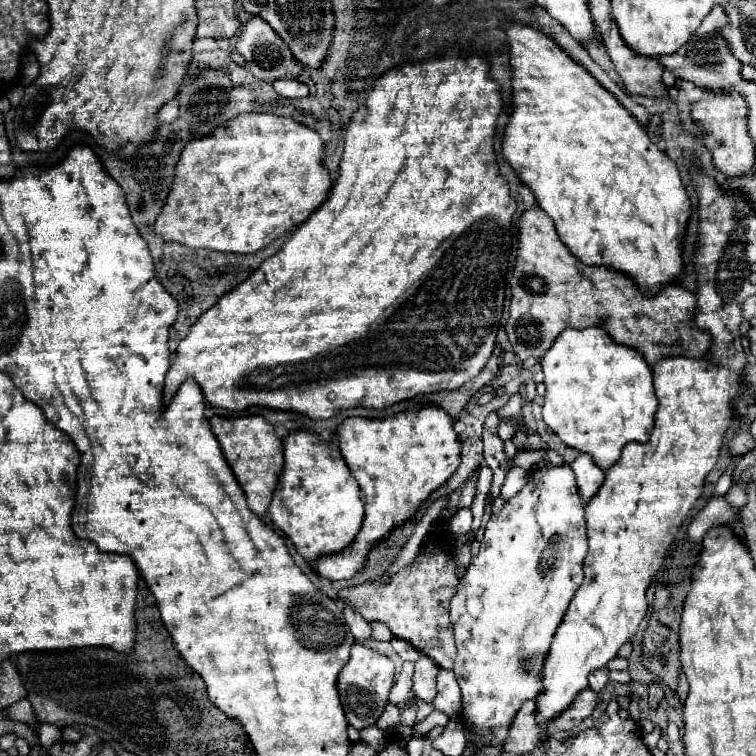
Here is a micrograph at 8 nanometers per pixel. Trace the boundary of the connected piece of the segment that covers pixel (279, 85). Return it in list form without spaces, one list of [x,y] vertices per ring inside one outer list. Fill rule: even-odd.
[[[276,80],[272,82],[272,86],[284,98],[306,98],[308,96],[308,86],[296,80]]]

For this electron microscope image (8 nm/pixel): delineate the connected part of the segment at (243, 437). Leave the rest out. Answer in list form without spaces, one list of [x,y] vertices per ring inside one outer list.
[[[214,416],[210,420],[210,426],[214,428],[214,436],[220,442],[222,454],[226,462],[230,464],[236,480],[240,482],[246,498],[248,498],[248,508],[262,516],[272,500],[274,488],[278,484],[278,478],[282,474],[282,440],[276,436],[274,426],[266,422],[262,416],[244,416],[244,418],[218,418]]]

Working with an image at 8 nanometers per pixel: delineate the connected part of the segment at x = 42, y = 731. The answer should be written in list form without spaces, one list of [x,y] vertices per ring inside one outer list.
[[[43,723],[38,730],[39,743],[46,749],[61,739],[61,730],[51,724]]]

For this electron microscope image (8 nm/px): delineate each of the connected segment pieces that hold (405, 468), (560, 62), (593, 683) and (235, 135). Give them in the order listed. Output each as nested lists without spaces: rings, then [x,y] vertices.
[[[424,404],[414,410],[400,412],[386,420],[348,418],[340,424],[340,428],[338,428],[340,450],[342,450],[342,456],[344,456],[348,468],[352,470],[352,476],[356,478],[356,482],[360,484],[360,490],[364,494],[366,518],[364,518],[364,524],[360,528],[356,540],[346,550],[342,550],[338,554],[322,556],[320,560],[316,560],[316,570],[320,576],[324,576],[328,580],[352,578],[356,572],[360,572],[364,568],[368,552],[374,546],[378,546],[378,542],[386,540],[386,536],[394,528],[404,526],[408,520],[412,520],[416,516],[418,508],[428,500],[428,496],[434,490],[438,490],[444,482],[450,480],[450,476],[460,466],[460,448],[462,448],[452,424],[454,424],[454,420],[442,408],[438,408],[434,404]]]
[[[510,24],[506,28],[508,34],[508,42],[510,42],[510,66],[512,66],[512,88],[514,88],[514,98],[512,98],[512,116],[510,116],[510,124],[502,142],[502,152],[504,158],[510,162],[510,166],[516,170],[516,174],[520,176],[520,180],[530,186],[530,190],[534,192],[538,206],[554,220],[556,232],[560,234],[560,240],[568,246],[568,250],[572,250],[572,254],[576,254],[576,258],[580,258],[580,262],[588,264],[588,266],[612,266],[614,270],[620,270],[622,274],[628,274],[630,278],[636,278],[636,286],[640,286],[640,290],[656,290],[656,286],[662,286],[664,282],[676,282],[682,278],[682,244],[684,244],[684,234],[686,234],[686,226],[690,220],[690,212],[692,212],[692,204],[690,198],[686,194],[686,188],[680,180],[678,168],[676,164],[668,158],[668,154],[648,136],[648,132],[638,124],[636,118],[630,116],[630,112],[606,90],[598,84],[596,78],[592,78],[586,68],[582,68],[580,64],[576,64],[552,38],[540,34],[538,30],[530,28],[530,26],[522,26],[522,24]]]
[[[602,668],[602,670],[596,670],[596,672],[592,672],[590,676],[588,676],[588,688],[594,688],[596,692],[600,692],[604,686],[606,686],[606,682],[608,682],[608,668]]]
[[[240,114],[214,130],[214,134],[190,140],[182,150],[170,196],[166,198],[154,230],[164,240],[172,240],[188,248],[210,248],[236,254],[256,252],[280,238],[292,226],[302,224],[324,204],[334,182],[322,158],[322,138],[308,126],[276,114]]]

